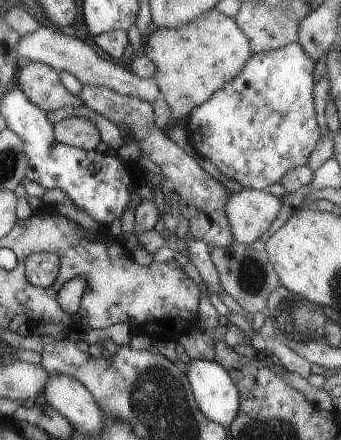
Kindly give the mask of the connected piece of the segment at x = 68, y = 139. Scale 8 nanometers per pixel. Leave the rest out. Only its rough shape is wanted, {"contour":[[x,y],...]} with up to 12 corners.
{"contour":[[67,117],[52,127],[58,142],[95,150],[101,135],[93,121]]}

